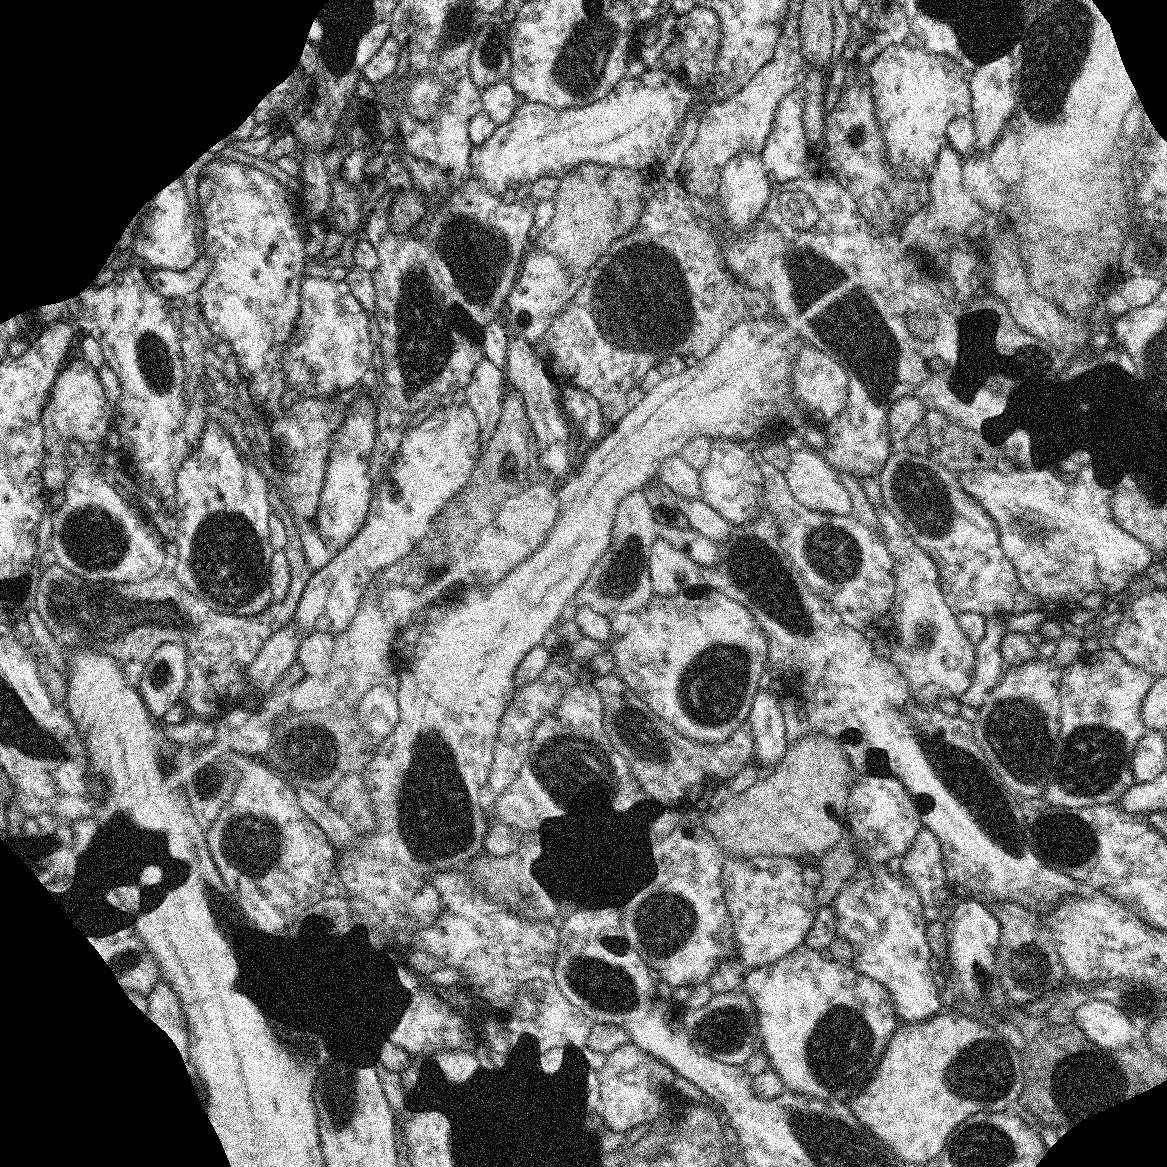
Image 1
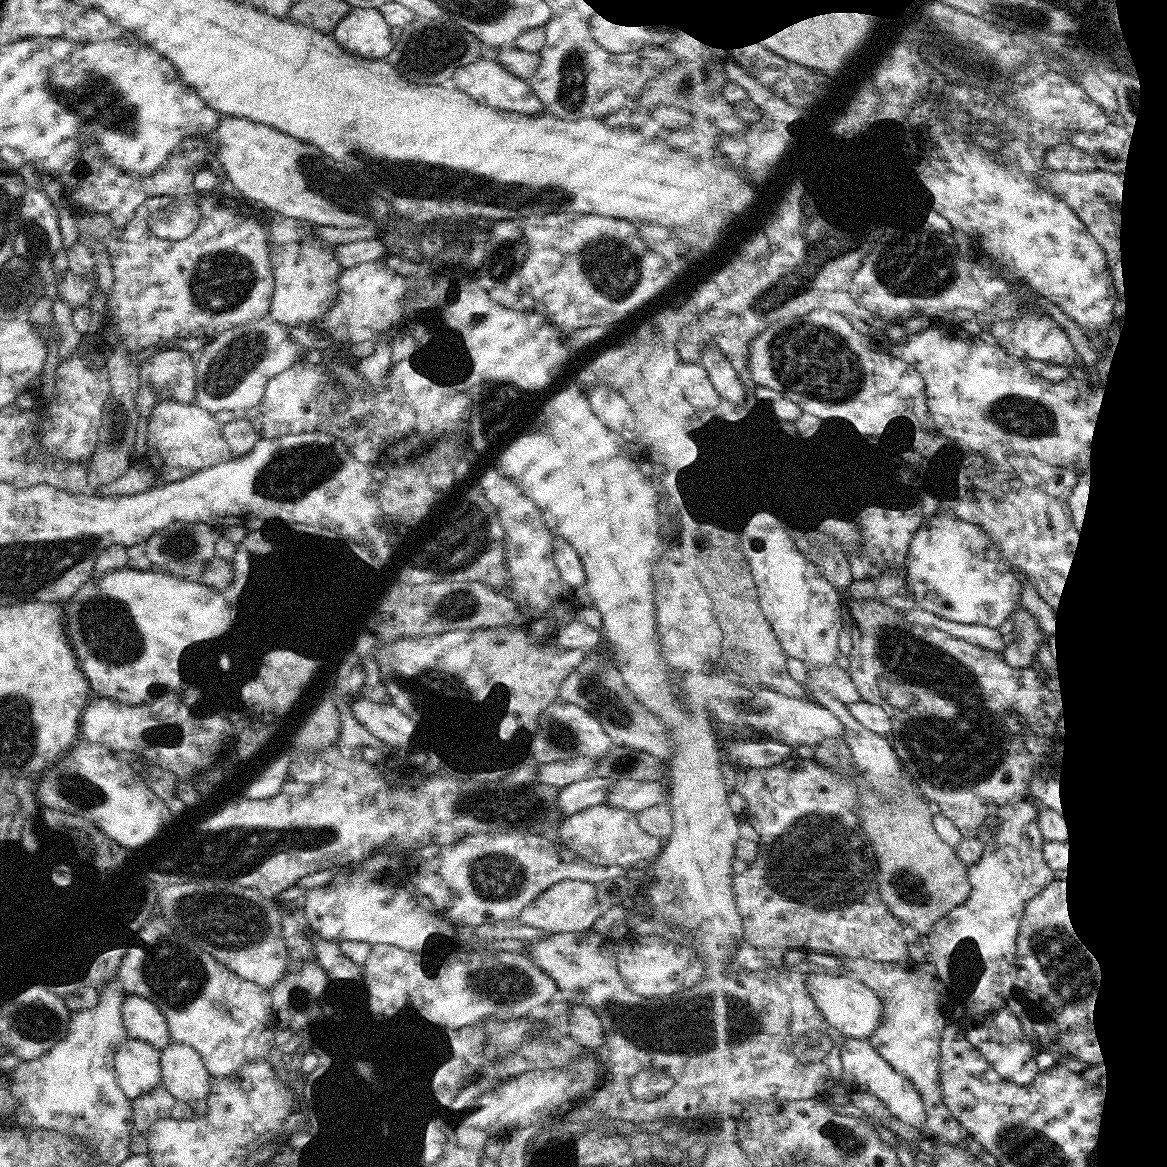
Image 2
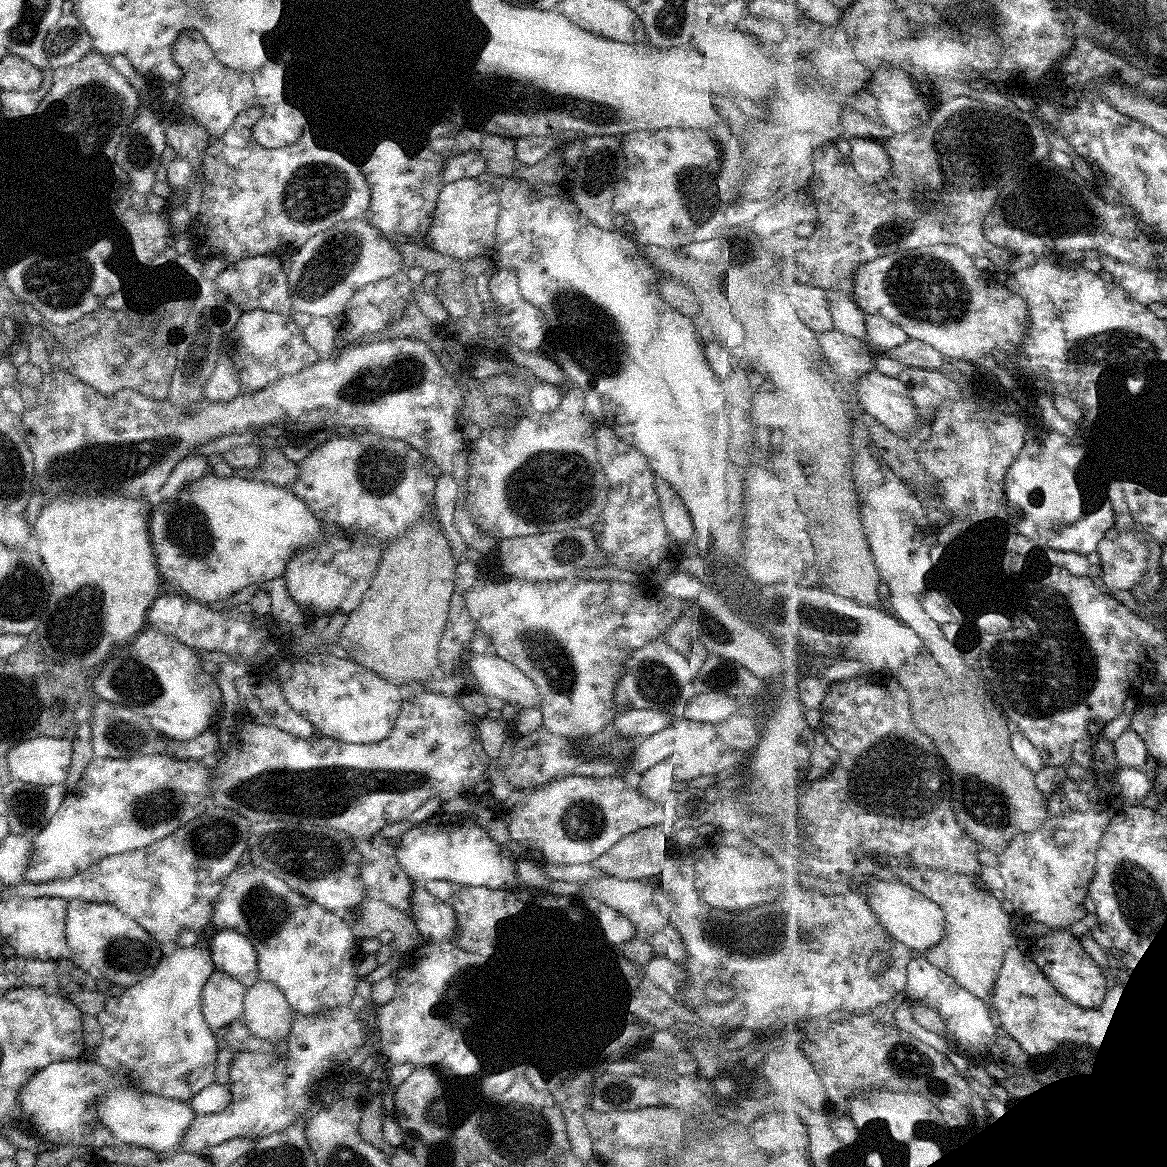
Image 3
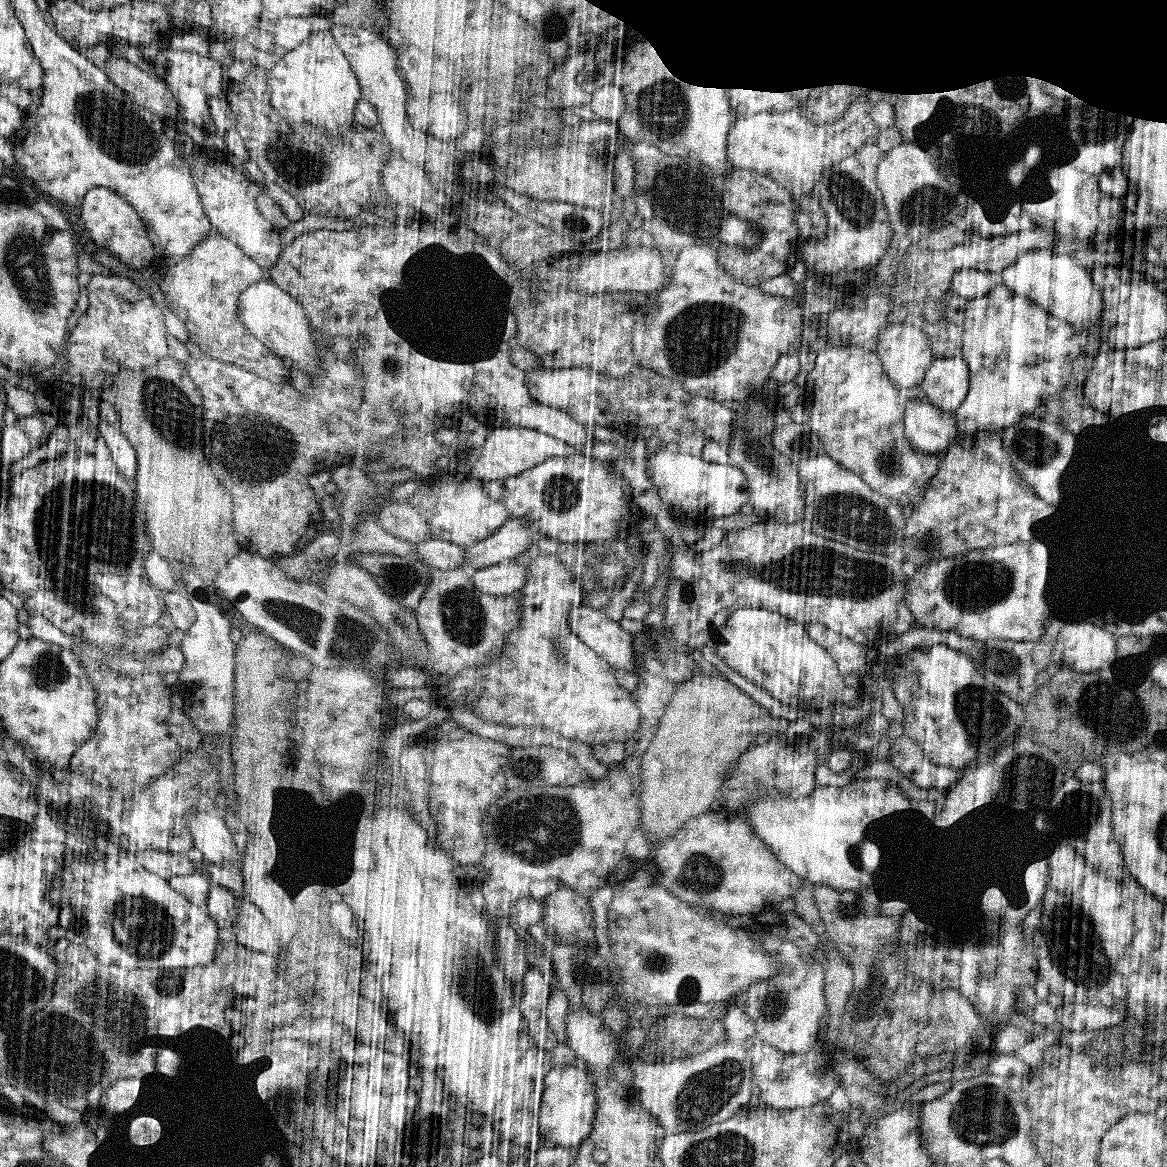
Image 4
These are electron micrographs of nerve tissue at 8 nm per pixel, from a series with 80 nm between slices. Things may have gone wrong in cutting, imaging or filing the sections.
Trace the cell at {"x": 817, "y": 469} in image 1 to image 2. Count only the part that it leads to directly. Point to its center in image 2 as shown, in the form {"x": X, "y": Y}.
{"x": 571, "y": 906}

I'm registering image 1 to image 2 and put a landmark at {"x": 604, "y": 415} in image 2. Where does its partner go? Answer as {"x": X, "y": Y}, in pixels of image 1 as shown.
{"x": 389, "y": 714}

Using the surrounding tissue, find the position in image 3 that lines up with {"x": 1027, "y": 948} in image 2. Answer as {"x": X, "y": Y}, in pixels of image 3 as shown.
{"x": 1101, "y": 874}

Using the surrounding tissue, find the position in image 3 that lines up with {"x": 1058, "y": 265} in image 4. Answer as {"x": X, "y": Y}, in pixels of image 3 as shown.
{"x": 134, "y": 1134}

